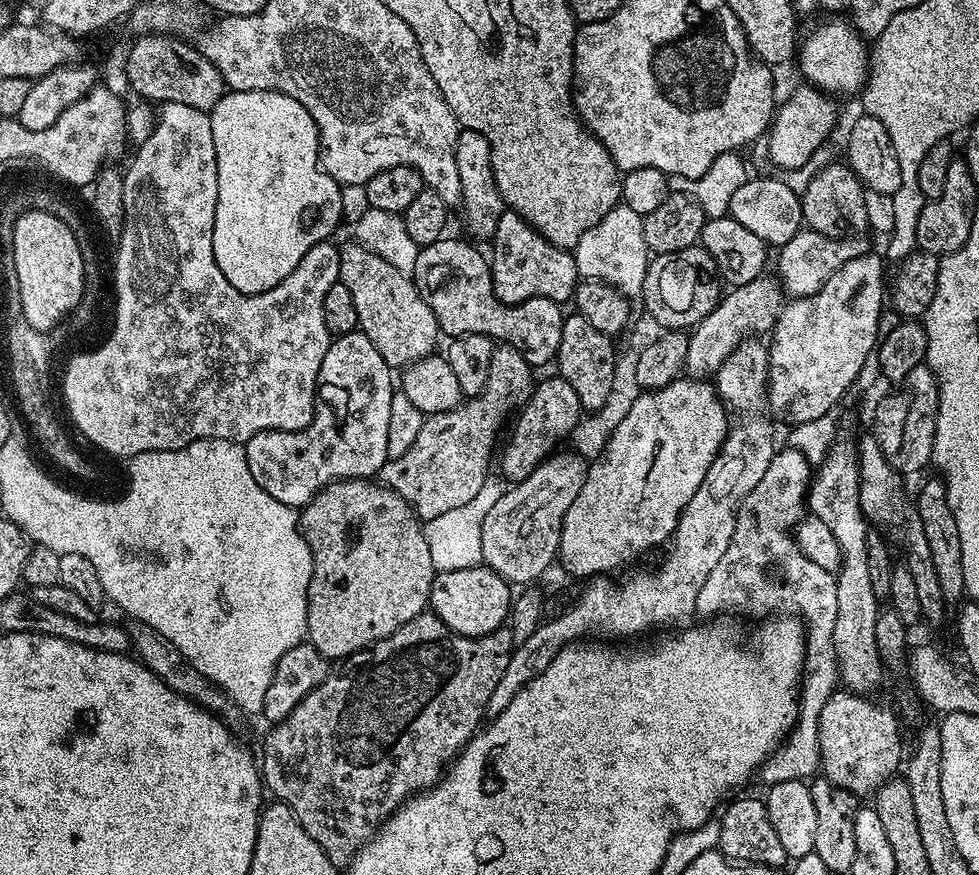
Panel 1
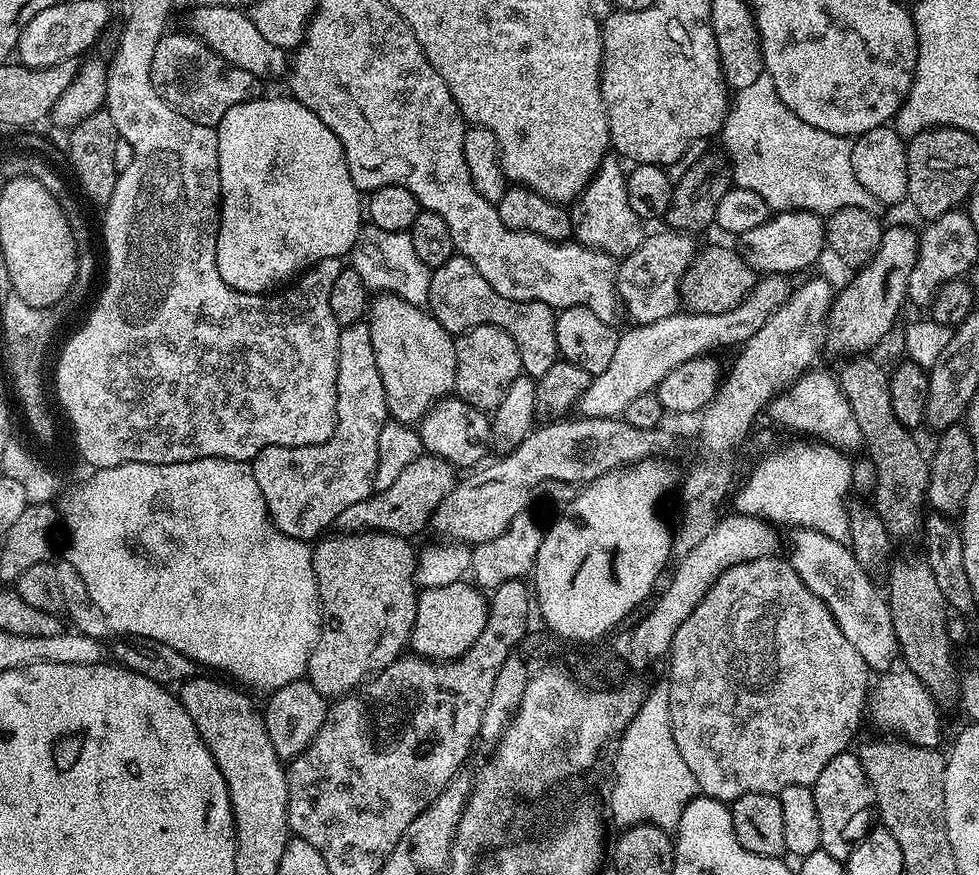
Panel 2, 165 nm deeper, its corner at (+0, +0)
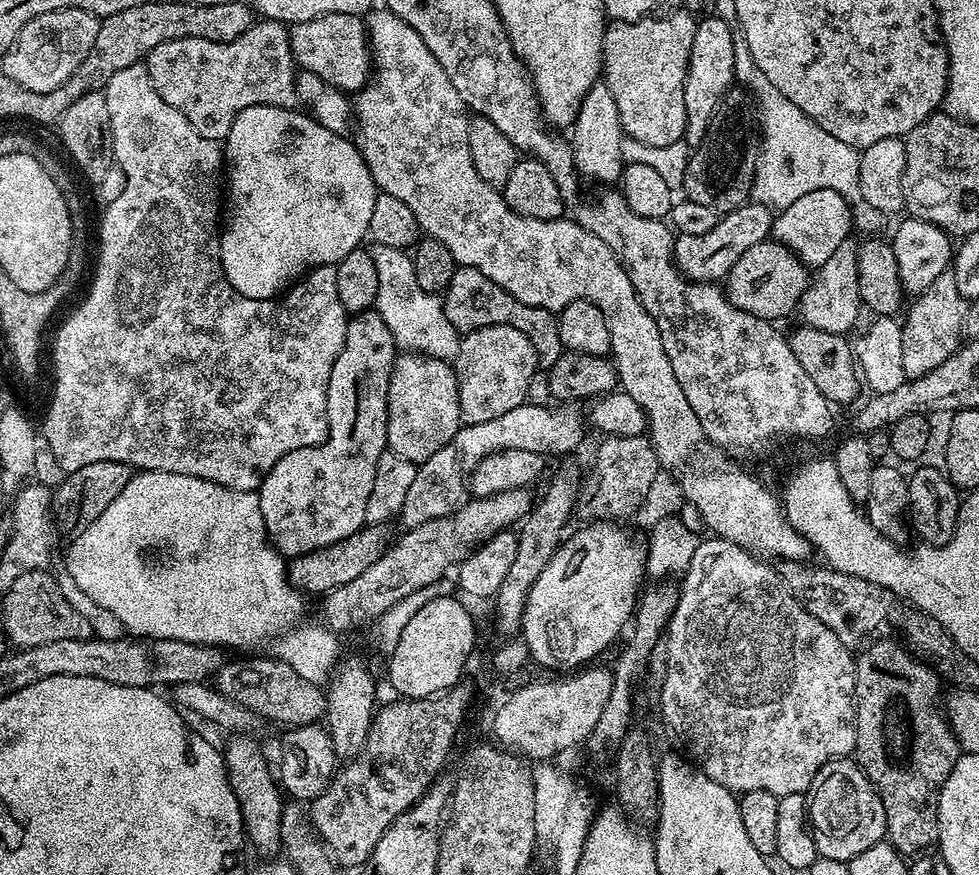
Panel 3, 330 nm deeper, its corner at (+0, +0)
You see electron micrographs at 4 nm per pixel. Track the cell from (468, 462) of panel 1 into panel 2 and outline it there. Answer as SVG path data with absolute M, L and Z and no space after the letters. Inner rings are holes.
M422 454L414 462L410 462L410 466L402 470L402 475L390 486L386 486L386 490L373 491L368 499L354 502L354 506L342 510L342 514L338 514L335 527L344 534L393 532L396 536L411 537L411 532L420 532L423 528L429 527L431 518L438 510L442 498L450 494L457 479L457 469L453 468L450 462L446 462L440 456Z

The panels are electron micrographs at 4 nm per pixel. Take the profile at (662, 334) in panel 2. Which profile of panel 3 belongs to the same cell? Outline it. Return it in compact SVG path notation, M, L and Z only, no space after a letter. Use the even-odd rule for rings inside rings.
M564 402L552 406L556 408L532 403L514 406L514 410L498 418L490 418L490 422L464 424L454 434L454 438L442 446L442 450L437 450L430 454L430 458L422 461L416 469L410 491L406 493L406 502L402 502L399 523L404 523L403 527L409 529L457 512L470 496L468 477L480 460L490 454L502 450L534 450L534 454L551 458L564 456L583 442L586 416L576 409L579 407L575 403Z

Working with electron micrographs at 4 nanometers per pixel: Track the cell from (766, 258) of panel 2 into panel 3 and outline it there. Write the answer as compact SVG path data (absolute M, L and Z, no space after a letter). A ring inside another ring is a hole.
M814 190L775 213L771 239L790 249L809 269L816 270L834 254L834 250L838 250L838 246L849 243L852 212L853 205L848 204L838 190Z

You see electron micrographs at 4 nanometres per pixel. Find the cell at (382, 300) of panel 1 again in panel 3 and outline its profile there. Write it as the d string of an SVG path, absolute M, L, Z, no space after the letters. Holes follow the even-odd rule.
M404 352L397 355L392 365L390 386L388 387L388 446L387 451L398 454L411 464L420 465L430 454L442 450L450 438L462 427L460 403L458 402L458 382L455 367L447 360L433 356L421 356L418 352Z

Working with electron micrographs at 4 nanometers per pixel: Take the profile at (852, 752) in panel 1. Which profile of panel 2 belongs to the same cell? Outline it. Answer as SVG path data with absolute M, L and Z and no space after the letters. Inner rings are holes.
M896 666L883 673L877 680L880 681L877 684L875 681L866 701L867 719L872 719L881 728L881 733L909 740L911 744L923 748L939 749L941 705L930 694L930 690L926 690L918 674L903 666Z

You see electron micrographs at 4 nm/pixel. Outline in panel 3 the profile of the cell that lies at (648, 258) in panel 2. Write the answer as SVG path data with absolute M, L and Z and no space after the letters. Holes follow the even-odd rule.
M749 202L721 215L714 230L706 230L706 234L679 234L674 240L676 266L687 280L697 280L699 284L723 281L734 262L738 262L738 258L742 258L750 246L758 246L758 242L771 237L773 219L773 209Z

